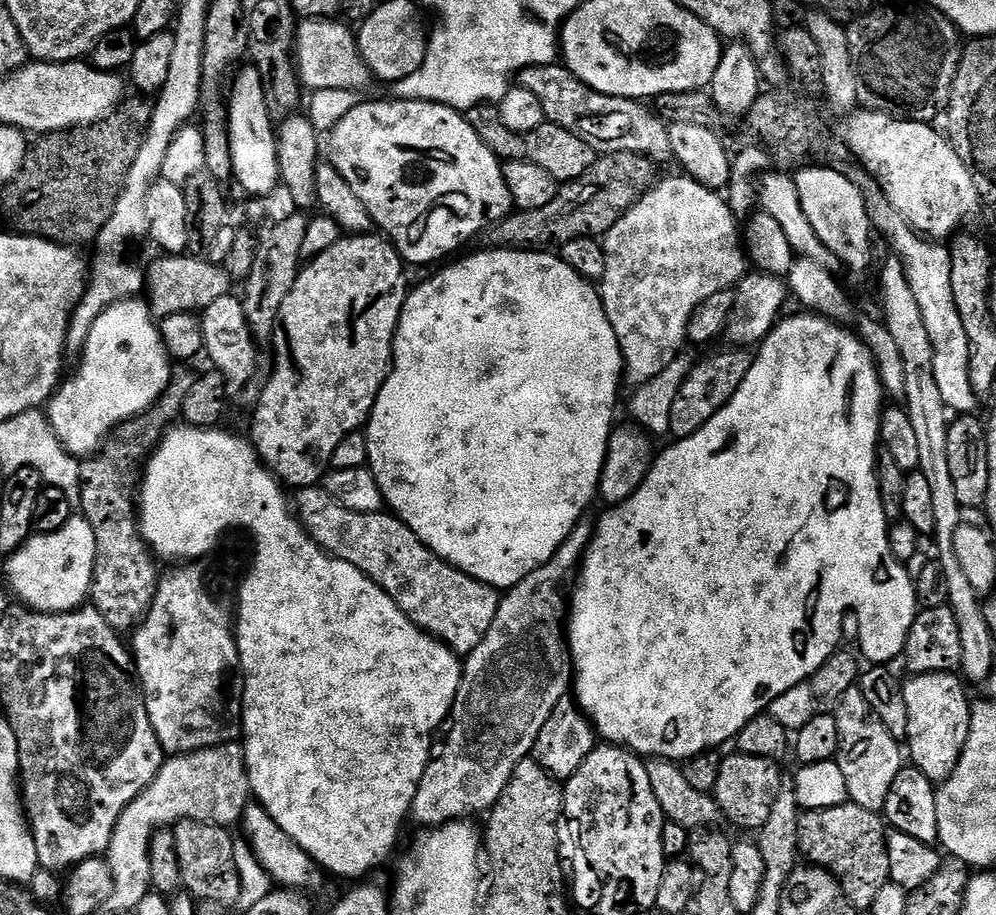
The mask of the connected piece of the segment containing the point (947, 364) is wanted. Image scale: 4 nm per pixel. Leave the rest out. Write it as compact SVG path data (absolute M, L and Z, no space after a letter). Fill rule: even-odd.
M859 165L844 166L842 171L844 176L850 178L862 192L867 216L871 220L873 229L888 240L893 250L891 253L904 267L907 281L910 282L914 298L918 301L919 310L922 311L930 344L934 348L934 378L937 379L943 404L951 413L973 415L978 410L976 408L980 400L973 386L970 385L970 342L966 335L966 328L962 325L962 318L959 317L958 306L955 305L954 290L951 289L951 251L913 231L902 214L891 206L880 184Z

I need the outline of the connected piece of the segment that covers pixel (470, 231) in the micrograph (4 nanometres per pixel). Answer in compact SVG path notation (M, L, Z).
M392 98L392 101L388 100L372 100L369 104L364 104L364 102L357 103L354 110L350 110L350 114L346 114L346 118L342 118L342 122L338 122L335 128L332 129L330 133L330 139L332 139L332 157L330 157L330 163L337 168L338 174L342 176L349 183L350 190L354 197L355 203L360 203L362 207L368 211L368 216L377 224L379 231L383 233L385 237L395 246L396 251L400 253L401 260L407 262L409 265L412 264L432 264L435 260L440 260L443 256L448 256L451 252L456 252L464 243L467 242L471 236L479 237L481 233L485 231L486 223L484 224L484 216L488 219L488 222L499 222L505 220L510 213L513 211L514 205L512 199L510 198L510 192L508 187L504 182L504 169L502 167L502 161L499 156L496 156L488 149L482 142L482 138L478 138L478 134L474 134L474 126L470 126L467 115L463 111L451 108L445 104L431 104L428 100L401 100L399 98Z

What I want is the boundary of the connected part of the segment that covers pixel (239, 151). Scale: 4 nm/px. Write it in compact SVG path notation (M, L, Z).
M255 66L241 67L235 73L236 81L226 96L226 119L228 122L228 149L232 159L232 174L235 183L240 183L240 188L252 198L268 198L280 184L280 171L278 170L278 158L276 157L276 128L274 118L266 110L266 94L260 81L260 75Z

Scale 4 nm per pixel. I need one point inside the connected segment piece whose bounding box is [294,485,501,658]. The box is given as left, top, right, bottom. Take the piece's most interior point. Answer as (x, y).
(444, 602)

